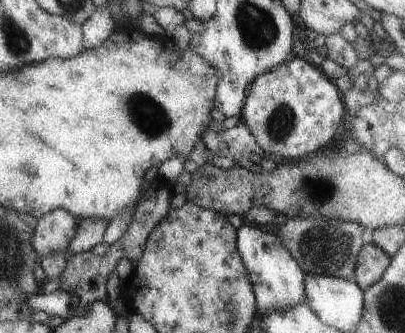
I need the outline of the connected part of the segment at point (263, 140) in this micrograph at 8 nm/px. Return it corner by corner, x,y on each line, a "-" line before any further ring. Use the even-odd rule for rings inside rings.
293,57
252,81
239,116
263,152
296,161
323,149
336,135
345,107
340,91
319,66

